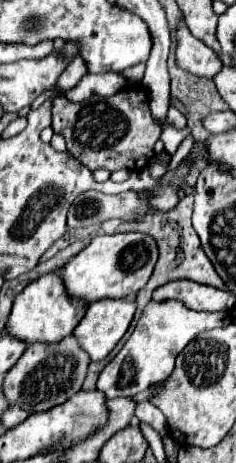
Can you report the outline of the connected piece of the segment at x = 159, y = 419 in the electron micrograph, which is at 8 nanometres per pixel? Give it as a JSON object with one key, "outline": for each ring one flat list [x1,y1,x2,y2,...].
{"outline":[[139,402,137,408,135,408,135,416,137,416,141,422,151,424,161,436,167,434,167,422,165,422,165,416,163,416,161,410,159,410,157,406,153,406,151,402]]}

